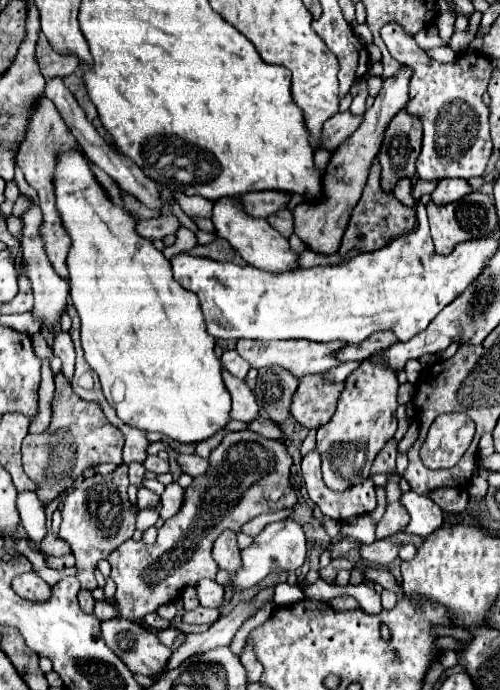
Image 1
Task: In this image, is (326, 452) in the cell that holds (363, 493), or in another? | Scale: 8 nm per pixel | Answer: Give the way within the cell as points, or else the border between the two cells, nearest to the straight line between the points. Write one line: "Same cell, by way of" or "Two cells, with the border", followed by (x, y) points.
Two cells, with the border (315, 449), (317, 449), (321, 456), (323, 481), (330, 490), (342, 493), (371, 477)

